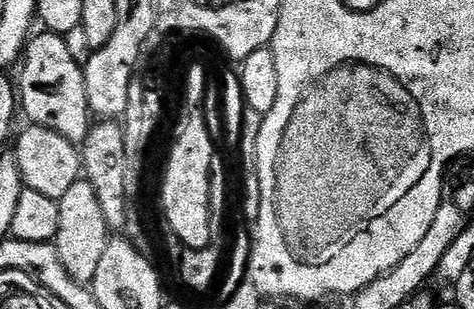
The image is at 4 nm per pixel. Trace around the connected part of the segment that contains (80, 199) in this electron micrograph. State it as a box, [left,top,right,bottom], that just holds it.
[55,179,111,283]

